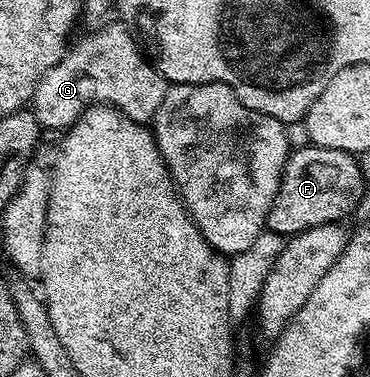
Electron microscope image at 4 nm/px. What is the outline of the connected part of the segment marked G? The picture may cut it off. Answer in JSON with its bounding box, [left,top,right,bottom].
[31,22,167,132]

